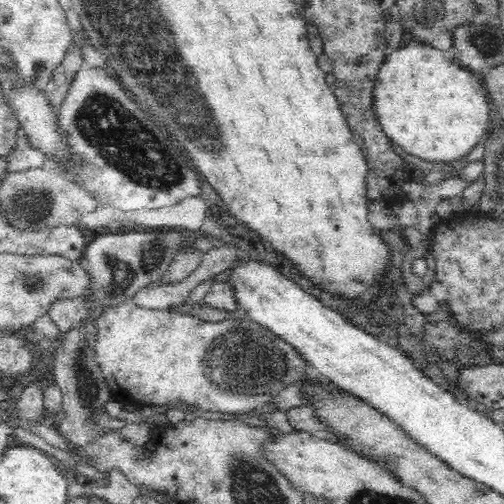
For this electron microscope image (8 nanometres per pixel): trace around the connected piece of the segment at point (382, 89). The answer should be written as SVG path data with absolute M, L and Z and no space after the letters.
M412 39L410 44L404 45L402 48L399 47L395 49L390 55L386 55L381 67L379 68L379 73L377 74L375 80L375 87L373 90L373 109L378 122L382 125L383 132L389 137L389 140L393 145L398 145L404 149L406 153L413 156L418 156L427 162L432 163L452 163L456 160L462 158L462 156L468 155L474 147L482 142L482 137L486 134L490 134L490 130L487 128L490 114L490 106L488 106L489 98L486 94L486 89L484 89L484 82L481 78L481 74L473 73L468 69L465 69L458 63L456 59L448 60L441 50L438 50L428 44L424 44L422 41L417 41Z

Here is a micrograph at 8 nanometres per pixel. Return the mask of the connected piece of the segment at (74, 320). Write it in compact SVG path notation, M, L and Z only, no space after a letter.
M82 297L76 299L56 299L48 309L49 316L54 324L65 333L71 328L81 325L88 316L87 307Z

